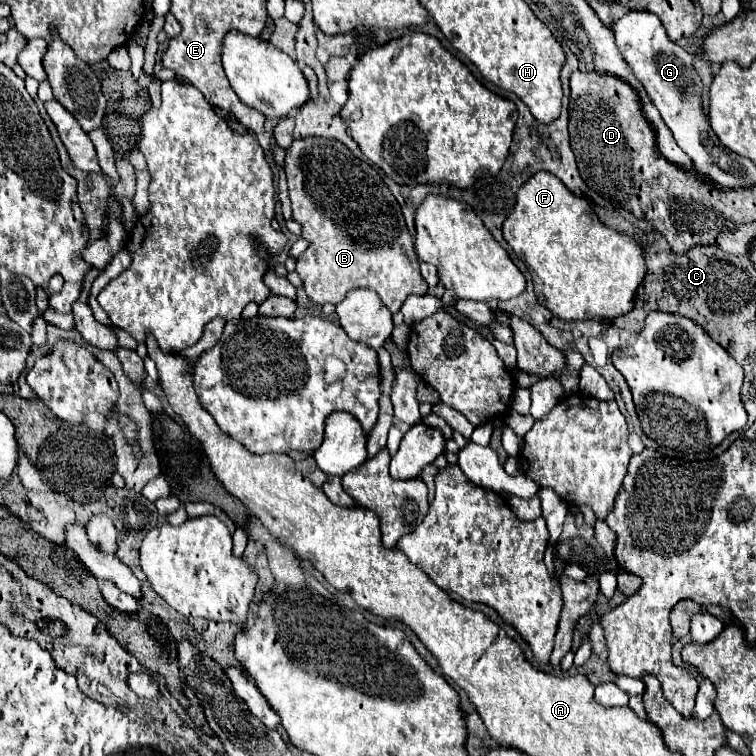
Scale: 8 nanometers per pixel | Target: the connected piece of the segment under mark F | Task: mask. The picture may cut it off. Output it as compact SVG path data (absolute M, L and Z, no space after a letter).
M537 172L519 188L517 204L501 230L513 252L529 266L537 300L555 316L561 316L561 320L611 322L617 316L631 312L637 286L645 278L645 260L639 244L633 238L601 224L591 204L569 192L553 174Z

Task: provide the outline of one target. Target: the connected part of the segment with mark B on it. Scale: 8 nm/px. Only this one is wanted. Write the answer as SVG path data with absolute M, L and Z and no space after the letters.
M309 136L307 140L293 140L285 152L285 174L293 220L301 224L301 238L309 242L307 250L297 258L297 274L315 304L339 304L349 290L369 288L379 294L391 312L399 312L407 296L427 294L427 282L419 272L413 238L405 226L401 208L373 166L353 156L339 140Z

